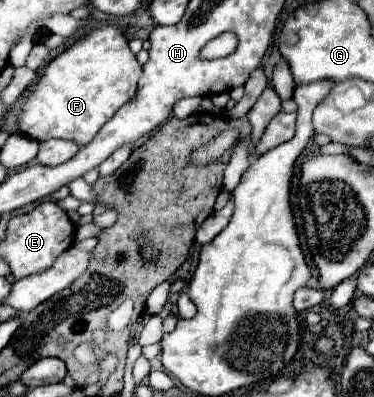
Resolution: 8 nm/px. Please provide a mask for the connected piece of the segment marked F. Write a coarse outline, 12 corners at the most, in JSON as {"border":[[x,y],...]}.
{"border":[[98,26],[42,70],[20,130],[88,144],[142,66]]}

